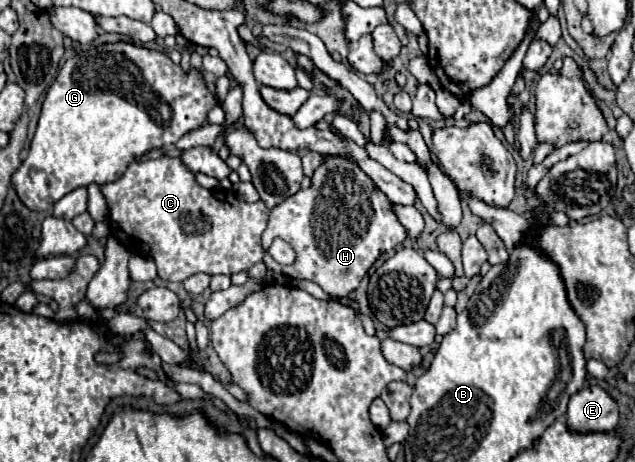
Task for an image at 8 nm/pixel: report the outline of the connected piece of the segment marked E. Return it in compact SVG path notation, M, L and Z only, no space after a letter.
M598 385L570 397L566 423L574 431L612 431L618 425L618 403Z

